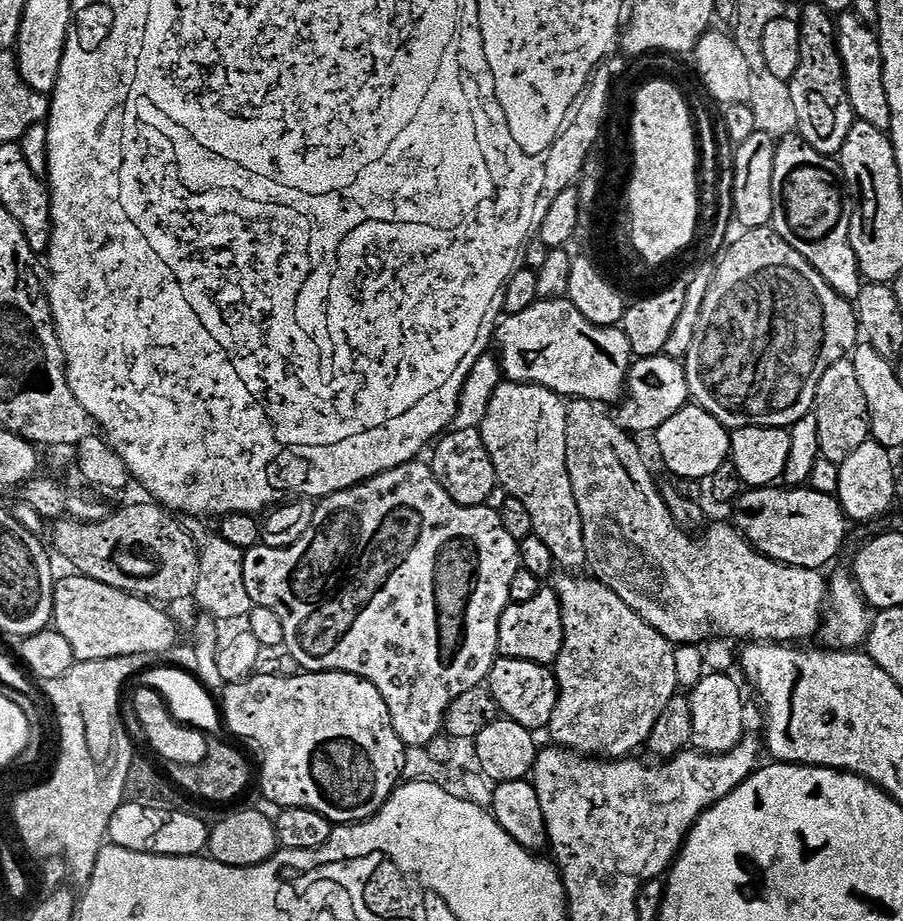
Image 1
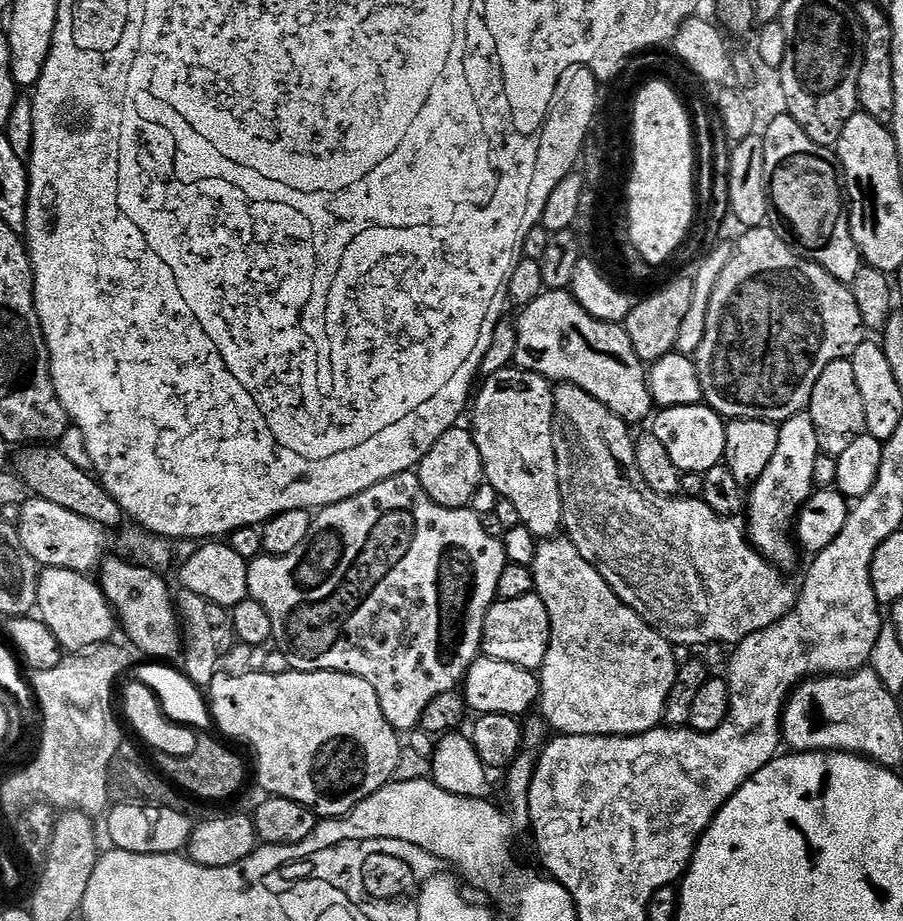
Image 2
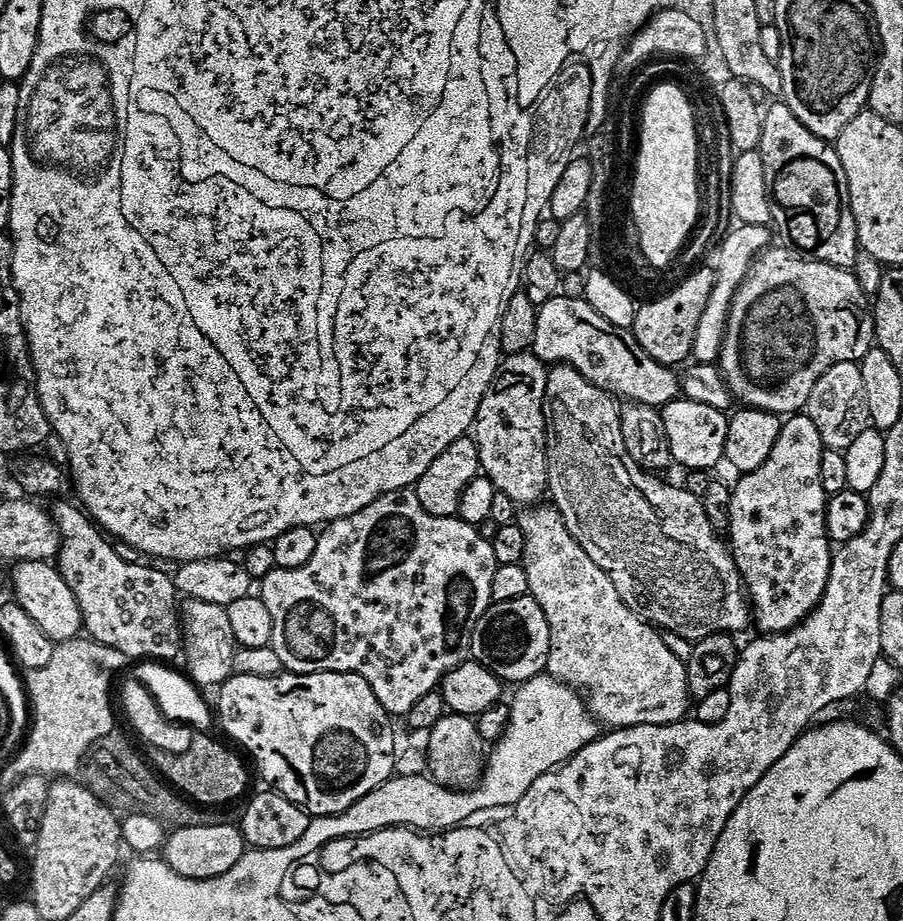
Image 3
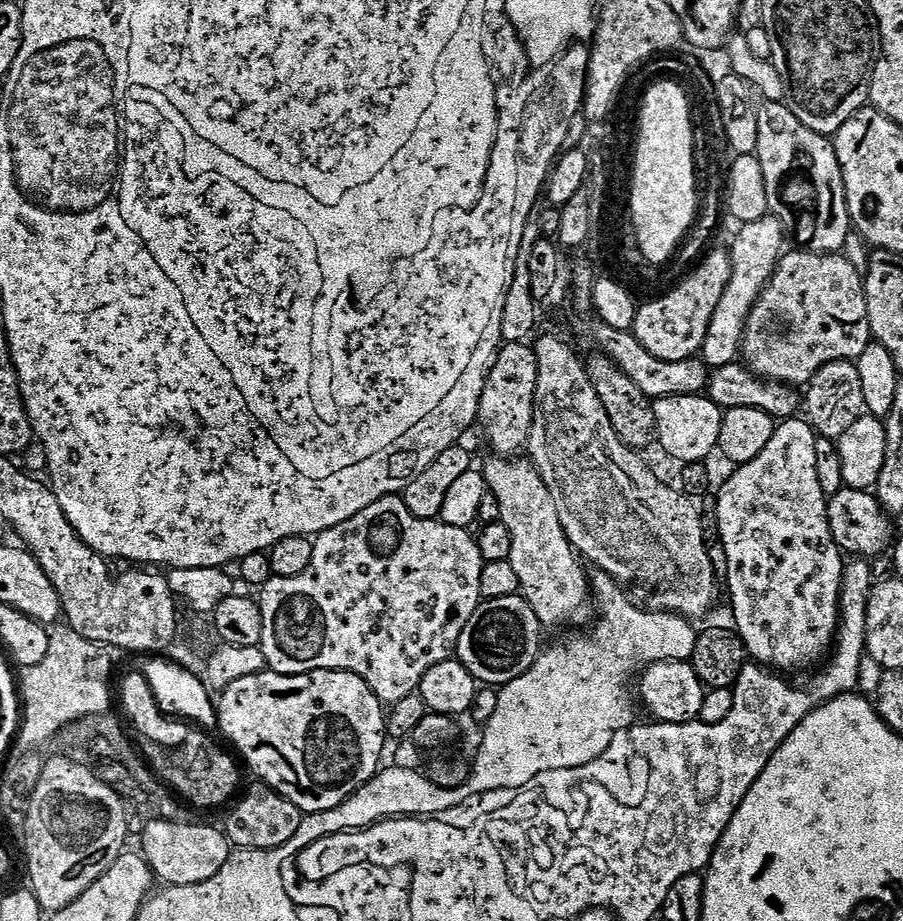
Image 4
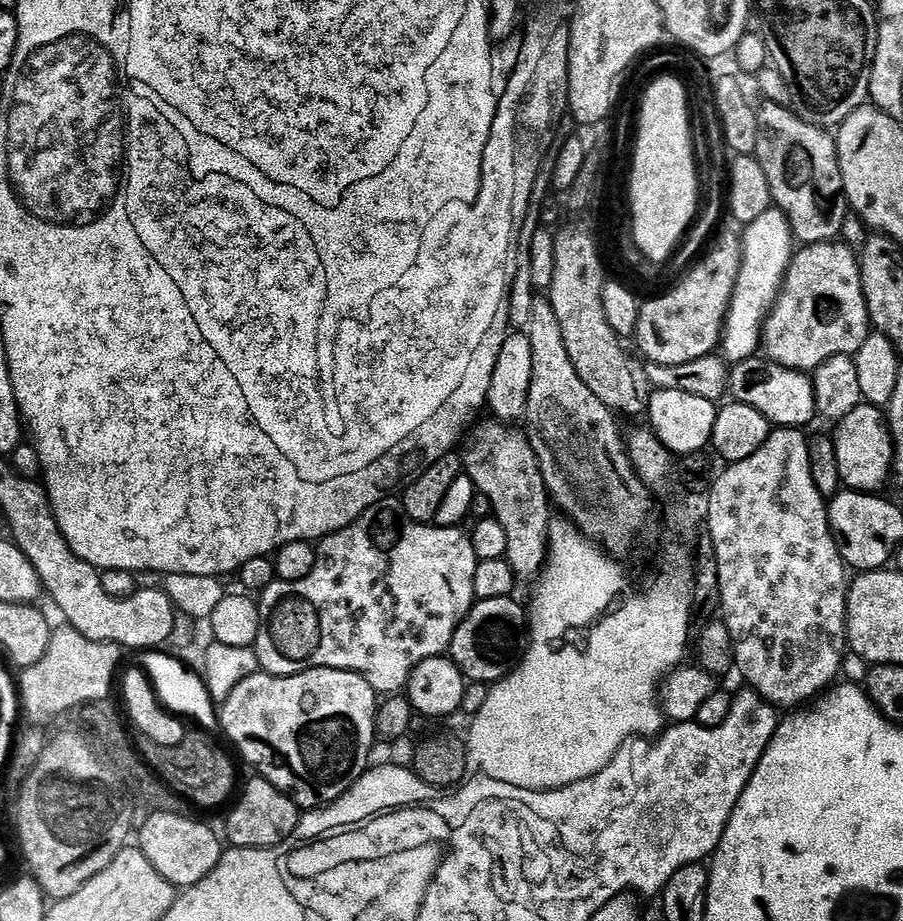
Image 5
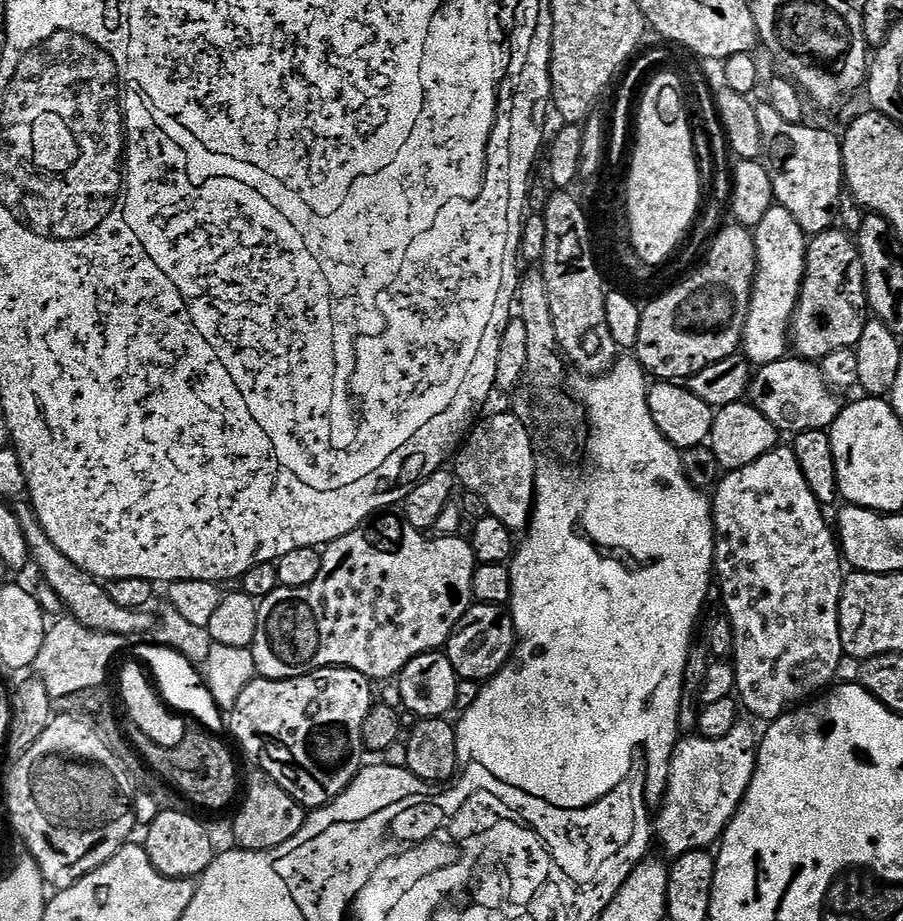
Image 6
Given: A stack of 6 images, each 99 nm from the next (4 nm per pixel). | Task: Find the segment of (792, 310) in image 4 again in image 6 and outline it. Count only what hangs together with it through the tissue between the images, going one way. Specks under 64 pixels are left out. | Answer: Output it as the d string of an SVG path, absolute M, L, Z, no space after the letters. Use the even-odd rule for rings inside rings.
M844 230L819 232L808 241L804 285L790 325L790 344L797 357L819 362L834 350L855 349L870 319L864 292L864 267L855 239Z

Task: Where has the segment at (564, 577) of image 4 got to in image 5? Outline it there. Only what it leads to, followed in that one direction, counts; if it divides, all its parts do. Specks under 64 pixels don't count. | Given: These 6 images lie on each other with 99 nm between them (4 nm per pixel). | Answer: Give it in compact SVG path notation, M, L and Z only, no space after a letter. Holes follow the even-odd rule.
M495 418L479 424L463 441L462 472L473 480L477 492L490 498L492 516L502 522L502 530L506 530L508 565L521 581L531 581L540 574L548 552L548 487L544 485L540 463L528 441L527 431L520 429L519 432L511 423Z

